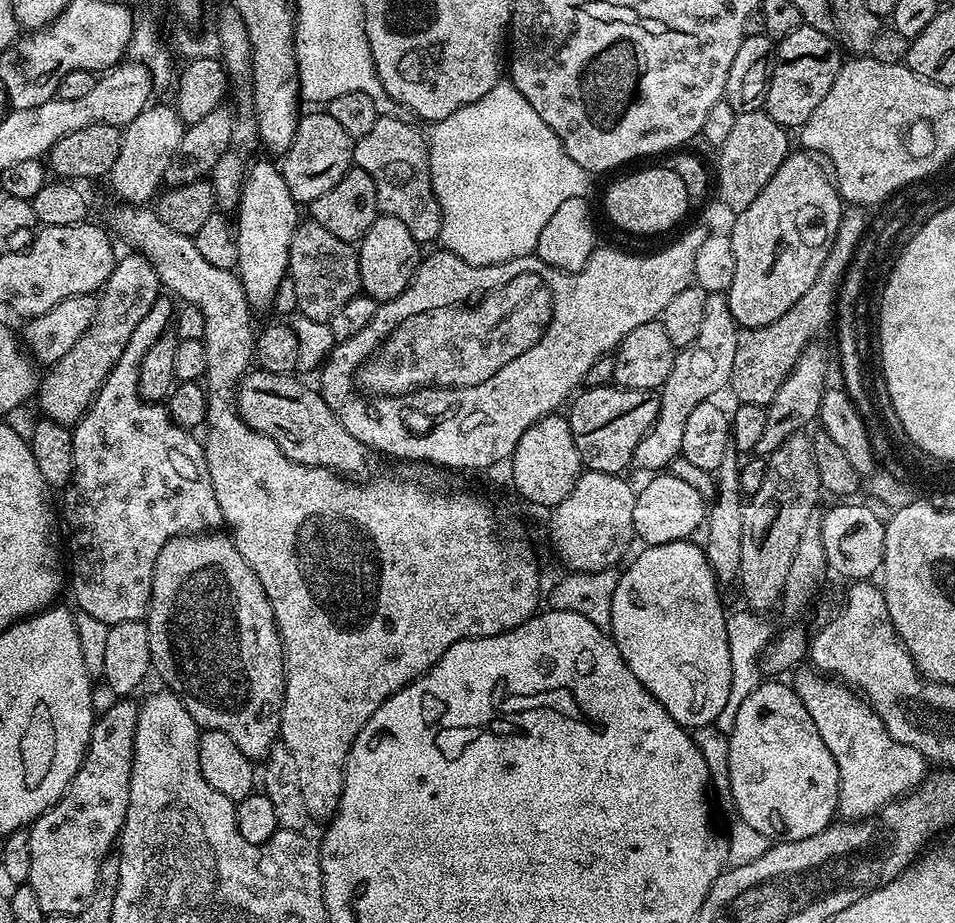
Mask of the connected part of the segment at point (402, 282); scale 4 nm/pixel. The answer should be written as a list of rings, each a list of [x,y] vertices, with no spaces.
[[[377,215],[368,232],[359,240],[358,255],[360,257],[360,286],[363,295],[372,296],[377,302],[393,300],[411,282],[412,276],[422,259],[422,245],[410,234],[406,222],[398,222],[393,216]]]

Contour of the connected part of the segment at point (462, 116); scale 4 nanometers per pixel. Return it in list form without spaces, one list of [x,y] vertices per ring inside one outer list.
[[[511,82],[496,84],[494,90],[490,90],[490,94],[482,94],[482,98],[478,98],[478,102],[470,102],[466,106],[454,110],[454,114],[435,121],[429,128],[432,129],[426,132],[426,143],[428,145],[428,165],[432,175],[432,192],[440,204],[440,213],[442,214],[438,244],[443,251],[462,258],[464,264],[473,264],[475,268],[485,268],[491,264],[501,264],[533,255],[538,242],[538,234],[542,234],[542,226],[546,226],[546,222],[550,222],[550,214],[554,214],[554,210],[558,210],[558,206],[562,206],[562,202],[567,202],[569,198],[589,195],[590,174],[582,166],[578,166],[578,162],[574,162],[574,158],[570,158],[570,154],[566,154],[566,150],[554,134],[554,130],[550,130],[550,126],[546,126],[546,122],[542,122],[542,118],[538,118],[538,110],[534,110],[534,106],[530,106],[530,102],[526,102],[526,98],[522,98],[520,91]]]

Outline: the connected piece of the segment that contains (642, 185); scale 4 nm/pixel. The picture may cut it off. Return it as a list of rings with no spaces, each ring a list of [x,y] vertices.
[[[666,166],[660,168],[644,168],[641,172],[632,172],[621,180],[616,180],[608,188],[604,196],[604,212],[624,232],[633,232],[636,236],[656,236],[659,232],[668,232],[690,209],[690,201],[686,194],[686,186],[682,186],[682,178],[674,174]]]

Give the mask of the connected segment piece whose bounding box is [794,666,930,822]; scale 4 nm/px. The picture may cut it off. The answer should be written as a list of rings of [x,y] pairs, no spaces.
[[[804,667],[795,673],[797,676],[796,680],[794,679],[794,687],[798,698],[802,698],[806,710],[810,710],[810,718],[814,718],[814,726],[818,726],[818,734],[822,734],[822,742],[826,742],[826,750],[834,754],[834,762],[838,766],[840,779],[838,812],[845,821],[867,820],[883,811],[892,801],[908,795],[913,788],[924,783],[930,764],[919,750],[914,746],[899,744],[886,730],[882,718],[878,718],[878,714],[868,705],[868,701],[857,695],[853,689],[825,678],[811,667]]]

